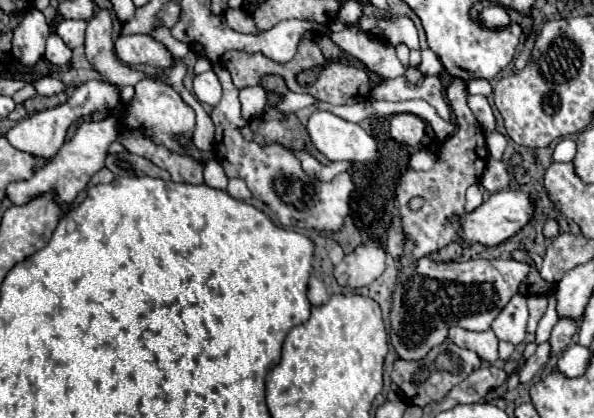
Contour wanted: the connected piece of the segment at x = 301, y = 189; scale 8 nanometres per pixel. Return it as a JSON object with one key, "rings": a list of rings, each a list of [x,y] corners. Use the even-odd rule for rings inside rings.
{"rings":[[[219,63],[213,65],[213,71],[223,85],[223,97],[211,111],[211,121],[215,123],[215,157],[225,169],[227,177],[243,179],[251,189],[253,197],[265,201],[285,227],[339,231],[351,209],[349,203],[351,193],[355,189],[351,175],[339,173],[337,177],[333,177],[333,181],[325,183],[303,171],[301,161],[295,157],[293,149],[283,147],[279,143],[257,145],[253,141],[249,121],[241,115],[239,91],[231,83],[231,75]]]}

